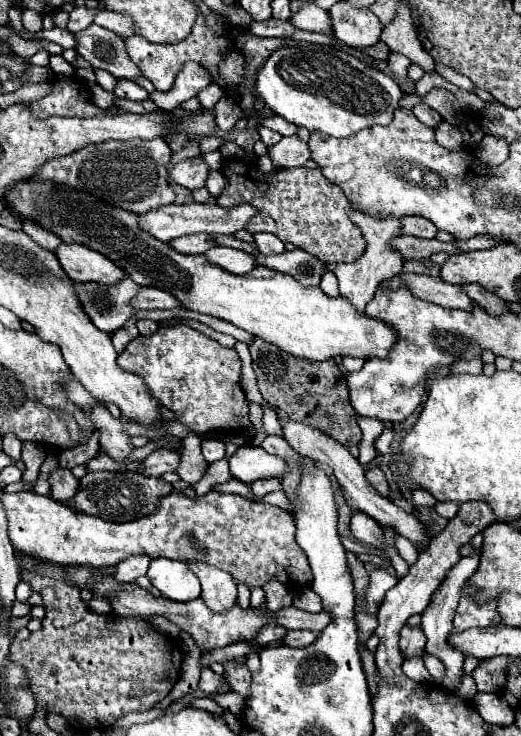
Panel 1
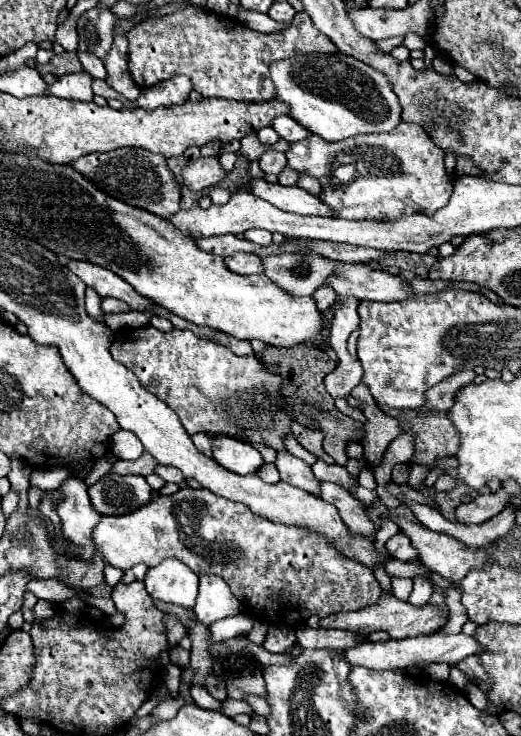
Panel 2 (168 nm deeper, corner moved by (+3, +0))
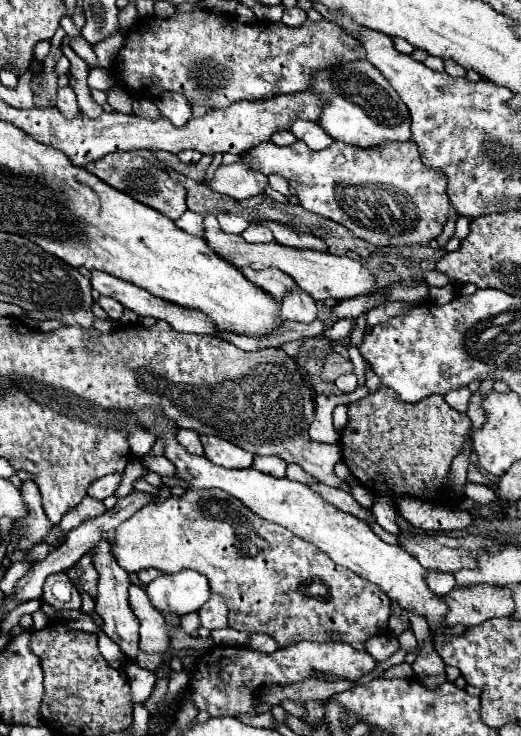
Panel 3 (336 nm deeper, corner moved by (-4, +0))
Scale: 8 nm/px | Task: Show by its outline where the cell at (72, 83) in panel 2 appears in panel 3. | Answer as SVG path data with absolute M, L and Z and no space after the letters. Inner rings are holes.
M90 68L88 72L88 86L90 88L98 88L98 90L104 90L108 92L110 88L114 88L114 76L108 68Z

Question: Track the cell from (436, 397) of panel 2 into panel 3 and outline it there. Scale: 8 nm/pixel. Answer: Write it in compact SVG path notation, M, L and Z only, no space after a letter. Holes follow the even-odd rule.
M460 388L460 390L452 390L444 396L444 400L456 410L456 412L466 412L468 410L468 400L470 400L470 390L468 388Z

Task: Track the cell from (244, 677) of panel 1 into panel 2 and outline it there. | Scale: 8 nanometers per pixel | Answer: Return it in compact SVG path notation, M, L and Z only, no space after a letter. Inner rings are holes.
M247 694L243 700L253 708L253 712L255 712L255 714L259 714L259 716L267 716L267 714L269 714L269 706L265 704L265 700L263 700L261 696Z

